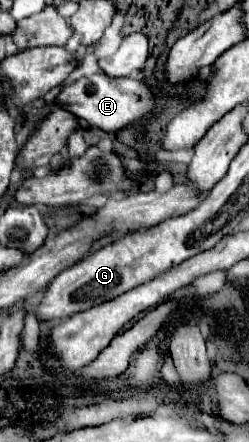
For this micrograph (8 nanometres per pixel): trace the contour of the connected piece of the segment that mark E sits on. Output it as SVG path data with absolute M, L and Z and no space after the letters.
M94 73L90 77L80 77L74 83L62 87L56 95L56 105L66 107L72 115L88 121L92 127L102 131L120 131L138 119L152 115L156 105L156 95L144 79L134 77L108 77L106 73Z

